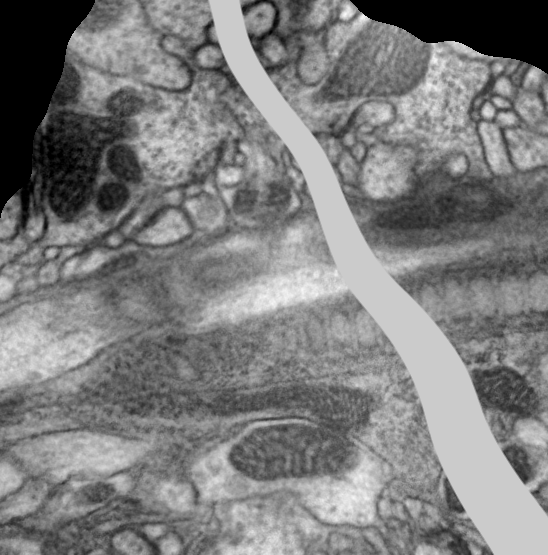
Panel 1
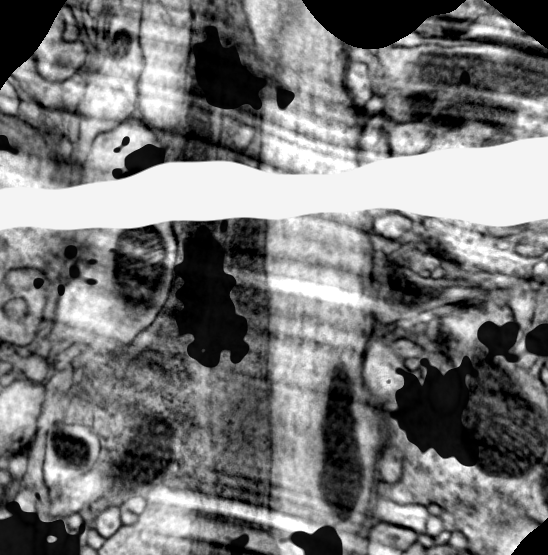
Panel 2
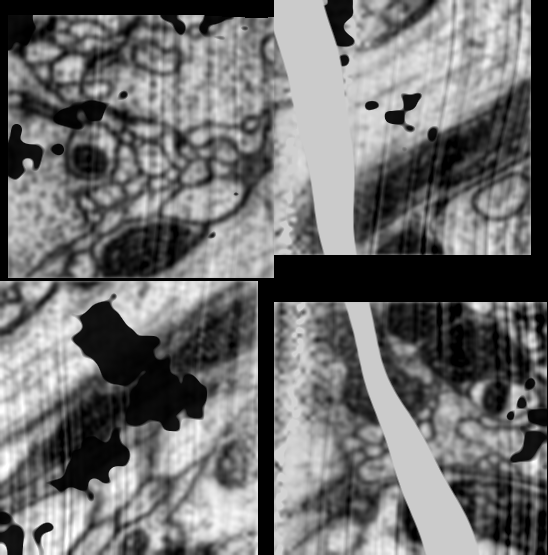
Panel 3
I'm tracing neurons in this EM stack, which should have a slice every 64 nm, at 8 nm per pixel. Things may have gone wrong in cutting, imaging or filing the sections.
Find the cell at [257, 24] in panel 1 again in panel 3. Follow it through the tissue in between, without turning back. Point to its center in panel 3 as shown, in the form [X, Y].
[70, 71]

